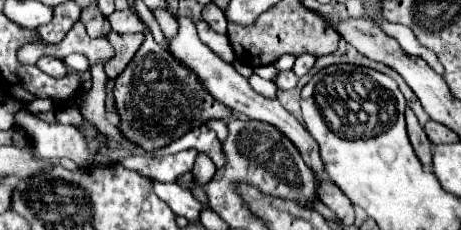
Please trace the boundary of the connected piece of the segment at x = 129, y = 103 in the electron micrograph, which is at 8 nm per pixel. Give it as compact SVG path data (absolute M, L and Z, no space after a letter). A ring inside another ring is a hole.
M145 35L145 43L135 53L133 61L115 79L115 105L121 117L119 129L133 143L141 145L145 151L159 149L187 131L203 125L209 119L229 119L231 109L215 101L197 79L193 71L183 69L167 51L163 51L151 35ZM133 117L141 117L147 125L133 127Z

